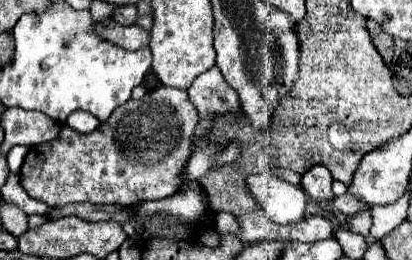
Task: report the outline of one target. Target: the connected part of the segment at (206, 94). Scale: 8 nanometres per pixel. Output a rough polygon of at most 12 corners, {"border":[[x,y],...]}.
{"border":[[216,66],[188,96],[200,114],[194,142],[214,114],[240,110],[238,94]]}

